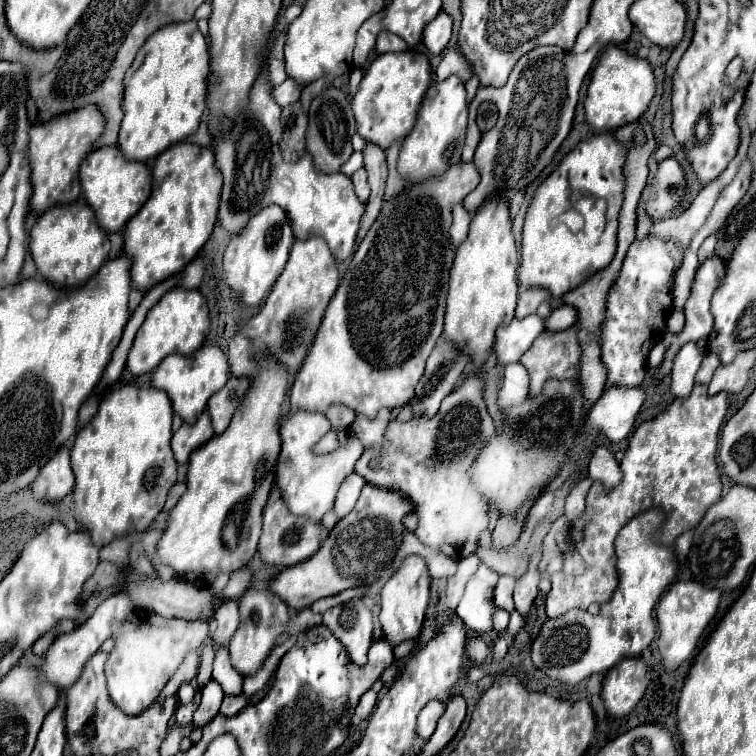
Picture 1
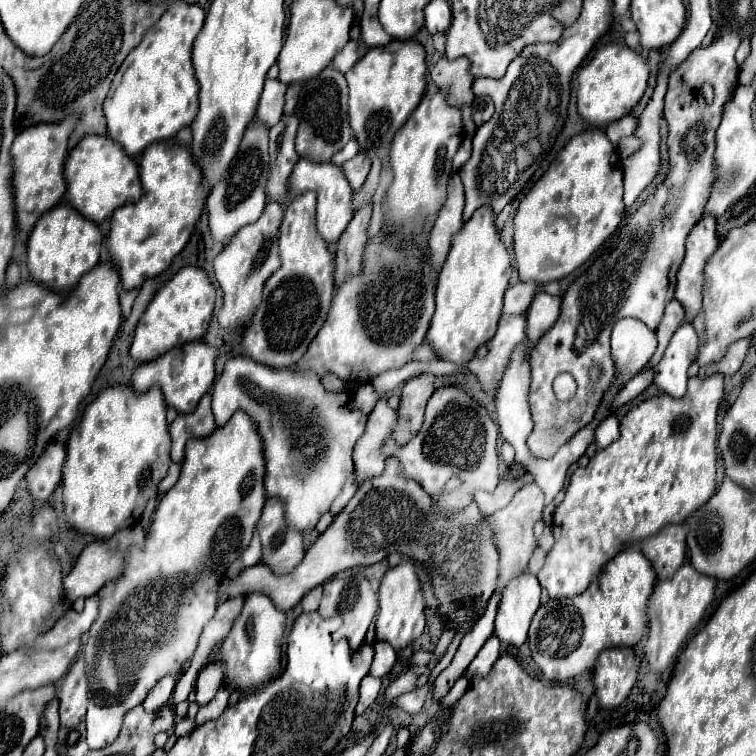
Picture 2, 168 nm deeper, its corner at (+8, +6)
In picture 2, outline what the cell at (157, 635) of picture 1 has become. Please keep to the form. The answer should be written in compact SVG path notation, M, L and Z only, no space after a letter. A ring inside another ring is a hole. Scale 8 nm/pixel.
M236 412L226 426L218 428L208 438L188 440L180 478L174 488L162 496L142 550L130 548L124 558L124 572L116 580L104 584L104 588L98 592L100 614L90 628L90 636L116 656L120 684L114 696L108 696L108 690L98 686L96 680L90 684L90 702L86 714L90 748L104 748L112 744L120 734L124 714L142 704L146 694L160 678L182 672L184 664L192 658L202 628L216 612L218 586L228 566L248 548L264 502L262 440L246 412Z

